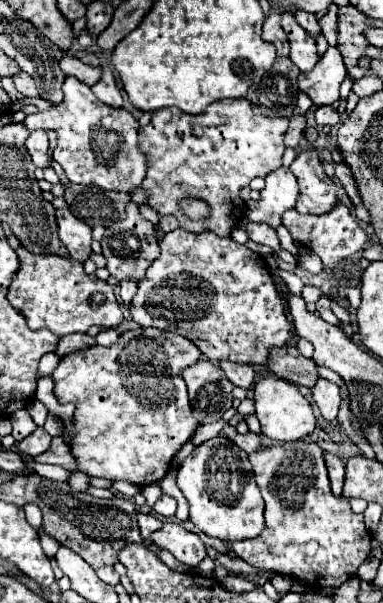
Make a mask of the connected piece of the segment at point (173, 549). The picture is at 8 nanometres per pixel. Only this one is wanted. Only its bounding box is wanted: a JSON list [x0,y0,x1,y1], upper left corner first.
[151,522,205,568]

